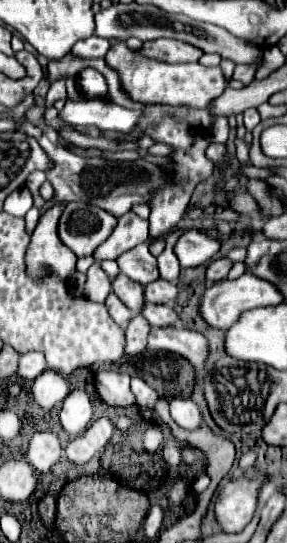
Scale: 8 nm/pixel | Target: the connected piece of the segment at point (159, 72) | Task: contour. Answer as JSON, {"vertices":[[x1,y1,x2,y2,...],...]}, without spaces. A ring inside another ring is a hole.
{"vertices":[[119,42,109,48,105,56,107,64,119,70,121,86,129,92,129,96,143,106,147,104,167,104,167,106,191,106,191,108,205,108,211,100,221,96,221,92,229,86,229,80,223,76,221,68,207,68,199,62,195,64,167,64,157,60,145,60,125,42]]}

